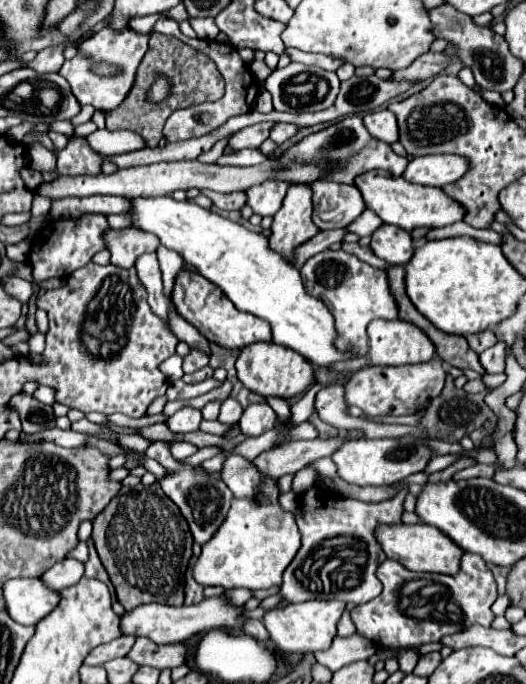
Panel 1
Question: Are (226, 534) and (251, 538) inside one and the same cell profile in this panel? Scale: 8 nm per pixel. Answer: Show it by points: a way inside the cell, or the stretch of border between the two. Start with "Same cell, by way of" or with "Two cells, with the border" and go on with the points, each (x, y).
Same cell, by way of (238, 537)

